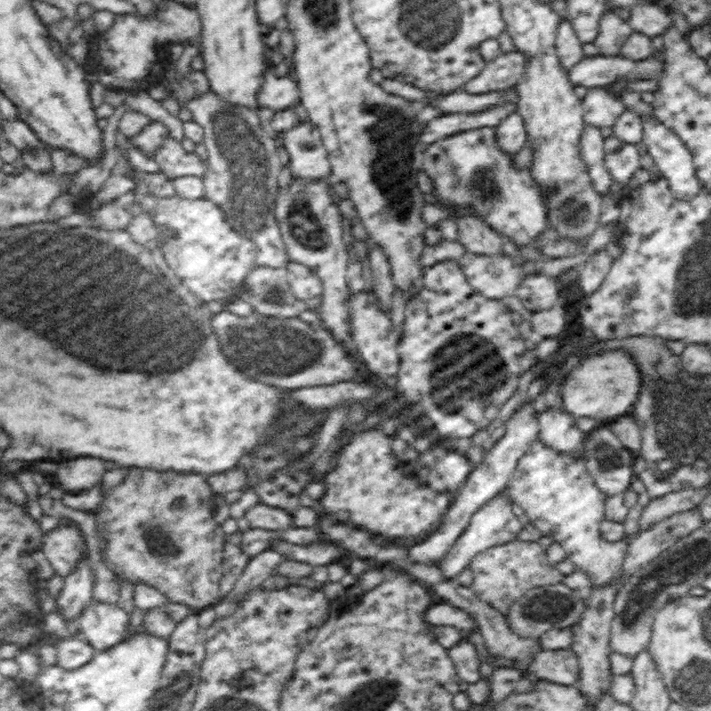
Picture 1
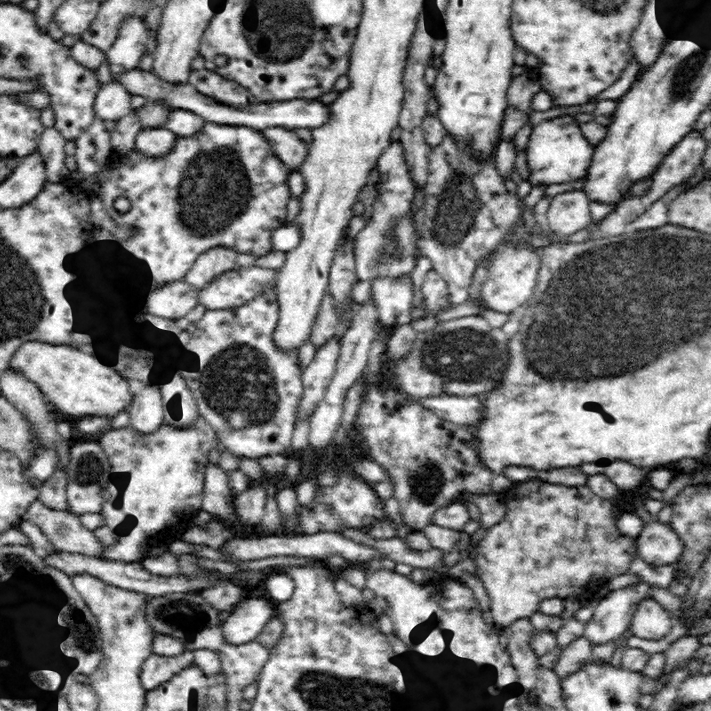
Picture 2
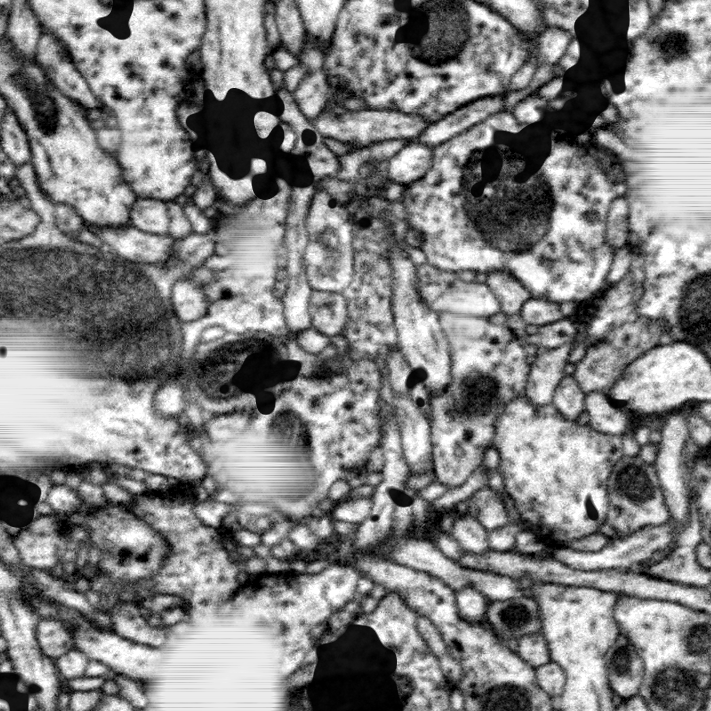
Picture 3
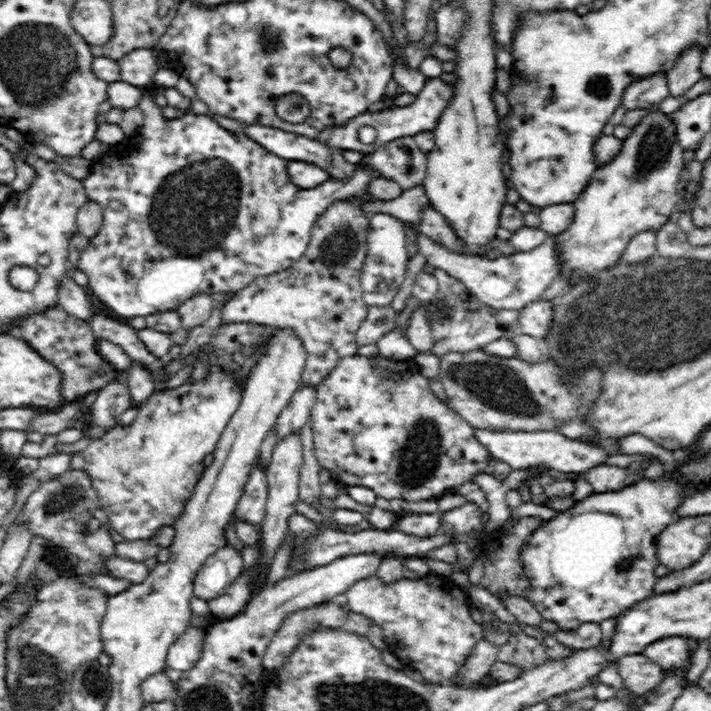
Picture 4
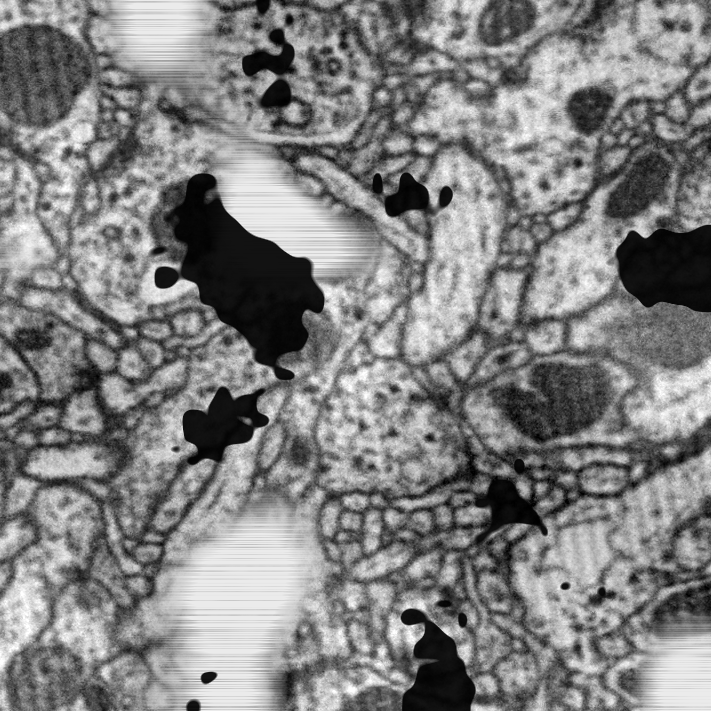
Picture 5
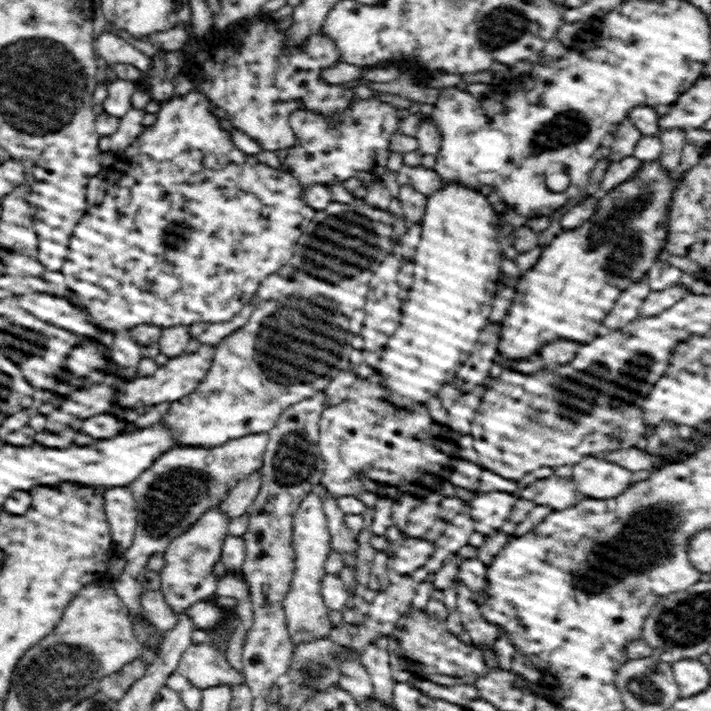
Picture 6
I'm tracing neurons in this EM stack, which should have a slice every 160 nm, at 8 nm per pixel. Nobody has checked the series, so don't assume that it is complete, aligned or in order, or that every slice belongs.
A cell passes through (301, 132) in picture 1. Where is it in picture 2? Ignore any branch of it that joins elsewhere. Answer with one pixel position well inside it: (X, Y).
(396, 192)

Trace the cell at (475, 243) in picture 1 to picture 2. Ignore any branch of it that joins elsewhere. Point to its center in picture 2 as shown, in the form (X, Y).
(216, 260)

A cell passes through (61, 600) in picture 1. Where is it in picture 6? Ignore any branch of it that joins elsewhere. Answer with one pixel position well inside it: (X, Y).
(692, 677)

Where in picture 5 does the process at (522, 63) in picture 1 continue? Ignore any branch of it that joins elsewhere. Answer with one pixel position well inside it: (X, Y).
(338, 182)

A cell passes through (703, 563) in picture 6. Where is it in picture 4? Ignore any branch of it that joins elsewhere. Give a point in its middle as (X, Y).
(683, 541)

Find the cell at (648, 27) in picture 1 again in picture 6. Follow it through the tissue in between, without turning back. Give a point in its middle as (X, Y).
(112, 49)

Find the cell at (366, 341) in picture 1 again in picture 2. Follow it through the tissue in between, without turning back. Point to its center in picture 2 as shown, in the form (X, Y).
(315, 378)

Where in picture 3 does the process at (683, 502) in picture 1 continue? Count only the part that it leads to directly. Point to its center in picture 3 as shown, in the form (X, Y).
(624, 553)

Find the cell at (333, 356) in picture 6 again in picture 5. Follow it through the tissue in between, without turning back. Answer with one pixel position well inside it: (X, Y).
(224, 377)

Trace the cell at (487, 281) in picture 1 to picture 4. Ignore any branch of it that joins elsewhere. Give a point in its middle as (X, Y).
(319, 296)

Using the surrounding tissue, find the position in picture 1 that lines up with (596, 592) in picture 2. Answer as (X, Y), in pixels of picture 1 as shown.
(114, 592)

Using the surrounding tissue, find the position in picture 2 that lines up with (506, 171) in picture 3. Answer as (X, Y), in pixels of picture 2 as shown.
(204, 171)

